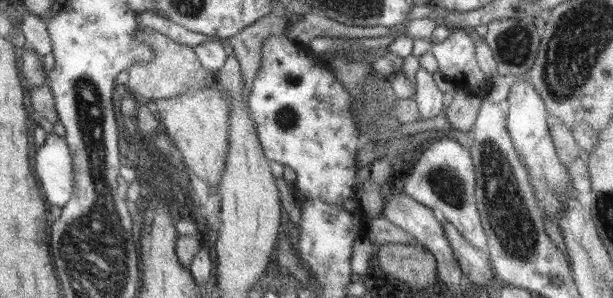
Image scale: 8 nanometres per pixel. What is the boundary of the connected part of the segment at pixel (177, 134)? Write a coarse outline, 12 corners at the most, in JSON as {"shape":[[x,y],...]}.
{"shape":[[209,84],[154,100],[184,166],[209,188],[227,169],[227,103]]}

